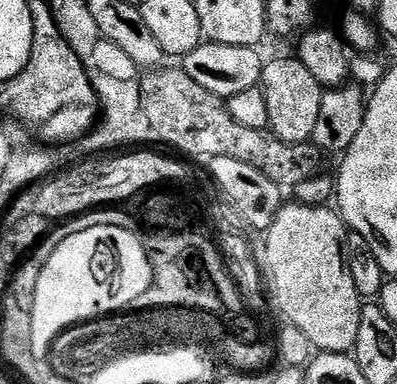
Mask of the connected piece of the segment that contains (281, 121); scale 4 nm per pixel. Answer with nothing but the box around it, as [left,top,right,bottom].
[261,58,323,144]

